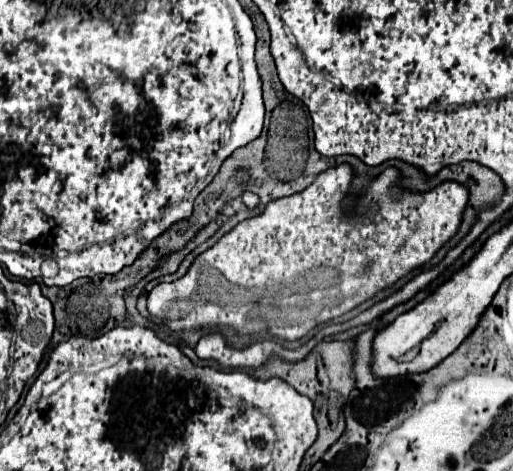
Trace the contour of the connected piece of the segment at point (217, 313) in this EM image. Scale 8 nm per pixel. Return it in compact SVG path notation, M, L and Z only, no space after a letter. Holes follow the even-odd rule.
M339 165L335 169L323 171L303 193L271 201L265 207L263 215L239 223L215 247L199 255L185 277L173 283L159 283L149 293L149 313L159 317L173 331L201 327L217 329L219 325L229 325L239 335L269 329L273 335L285 341L301 339L319 323L327 323L335 317L345 315L353 307L371 299L377 291L393 285L403 275L421 267L437 253L443 243L447 243L457 233L461 213L469 197L469 191L463 185L449 181L429 193L418 194L400 189L399 178L399 171L388 167L372 180L367 193L361 197L357 219L343 219L341 201L349 191L353 171L349 165ZM376 195L382 195L382 203L379 203L381 209L377 205ZM367 209L371 209L373 217L361 217Z

